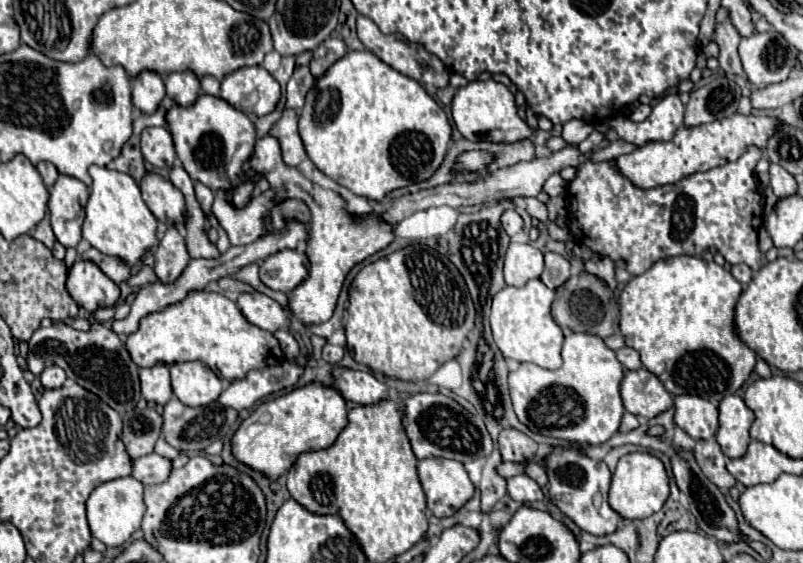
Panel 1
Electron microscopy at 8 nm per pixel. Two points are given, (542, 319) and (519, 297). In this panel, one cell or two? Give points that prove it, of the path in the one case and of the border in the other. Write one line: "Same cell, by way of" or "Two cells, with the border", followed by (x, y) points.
Same cell, by way of (526, 313)

